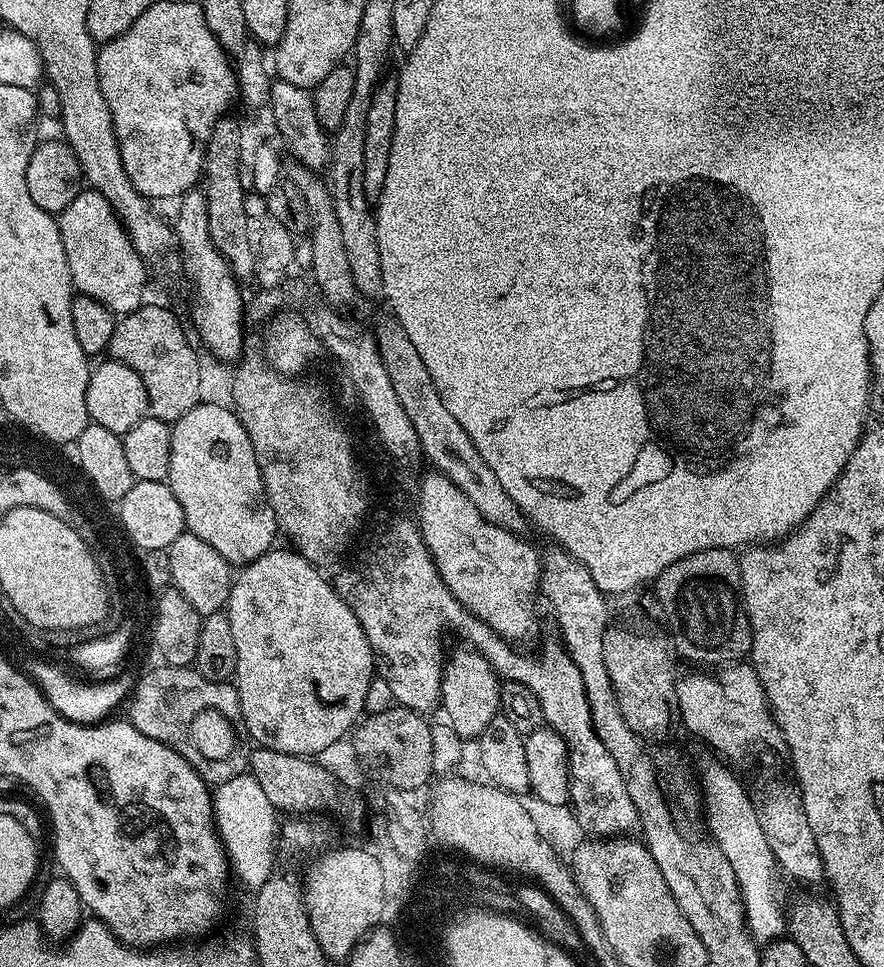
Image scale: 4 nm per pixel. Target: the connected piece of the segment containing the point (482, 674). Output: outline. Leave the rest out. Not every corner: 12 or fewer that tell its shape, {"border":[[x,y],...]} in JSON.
{"border":[[481,652],[447,657],[443,719],[479,738],[499,713],[502,680]]}

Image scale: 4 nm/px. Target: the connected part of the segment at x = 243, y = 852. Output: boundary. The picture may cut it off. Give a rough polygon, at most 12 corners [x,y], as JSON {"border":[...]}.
{"border":[[250,774],[215,785],[212,816],[230,872],[272,877],[278,813]]}

